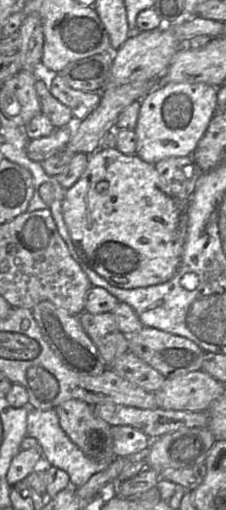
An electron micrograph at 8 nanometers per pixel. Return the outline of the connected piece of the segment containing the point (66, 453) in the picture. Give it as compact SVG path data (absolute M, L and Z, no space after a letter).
M29 408L27 417L27 436L36 438L40 444L43 461L48 466L60 468L68 473L70 486L78 488L95 475L104 470L109 464L100 464L86 456L83 451L74 444L65 431L61 428L55 409L40 410Z

